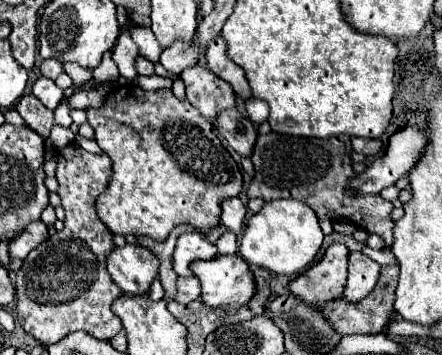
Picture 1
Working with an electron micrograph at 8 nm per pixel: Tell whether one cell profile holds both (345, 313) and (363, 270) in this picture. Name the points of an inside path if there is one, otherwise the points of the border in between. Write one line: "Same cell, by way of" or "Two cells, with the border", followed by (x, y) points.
Two cells, with the border (343, 297), (349, 304), (363, 301), (377, 285), (381, 267)

